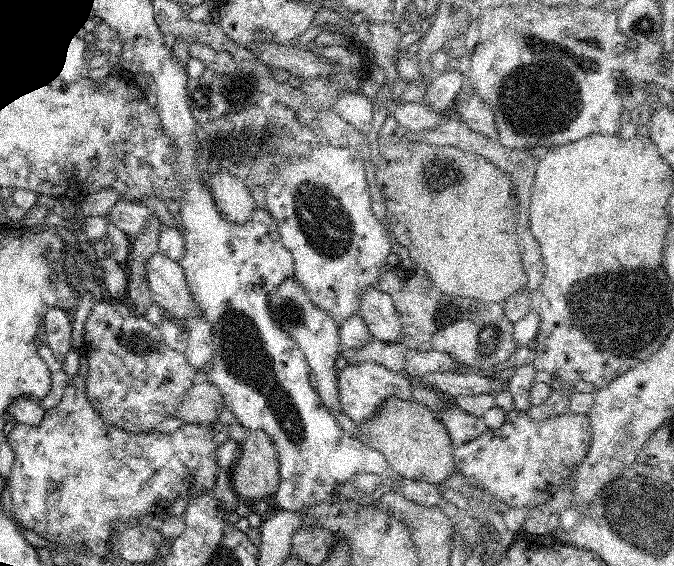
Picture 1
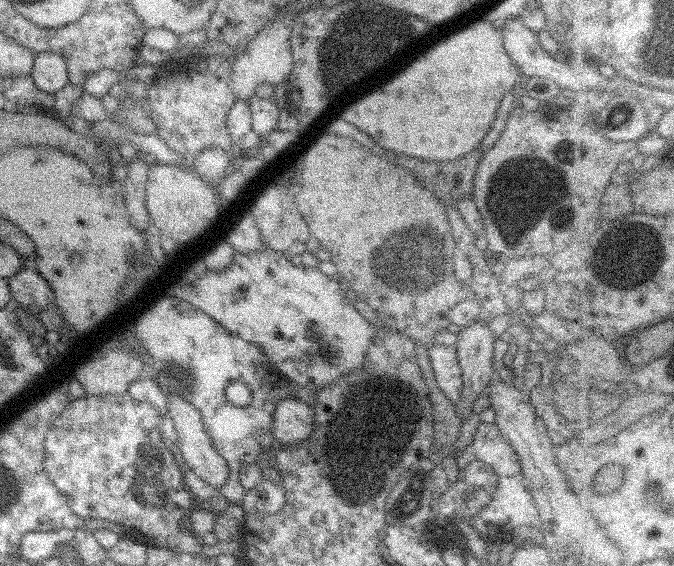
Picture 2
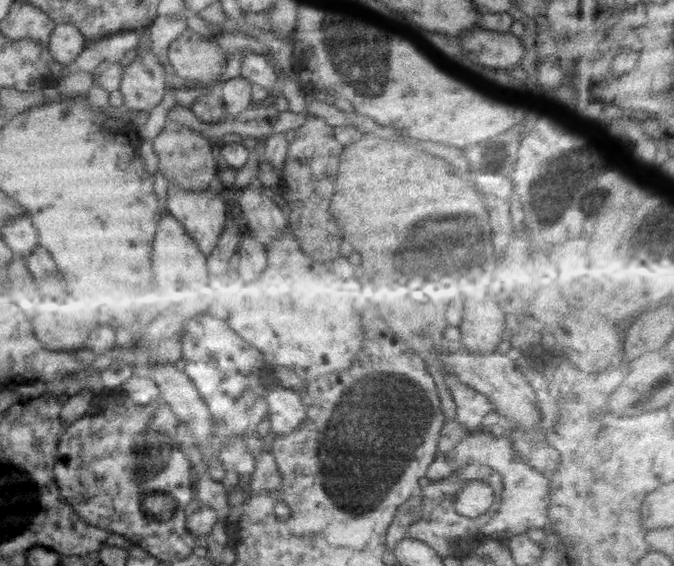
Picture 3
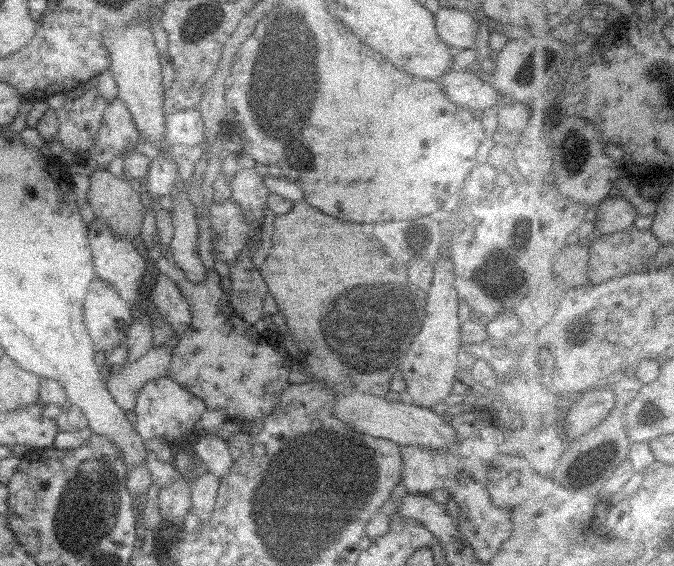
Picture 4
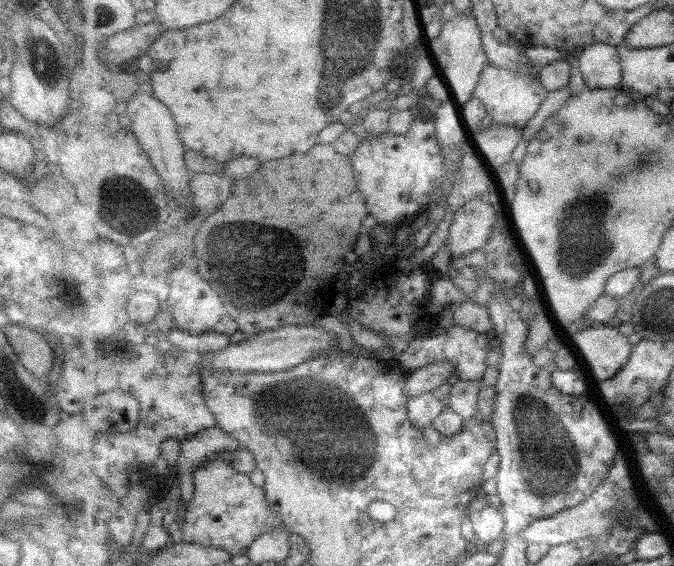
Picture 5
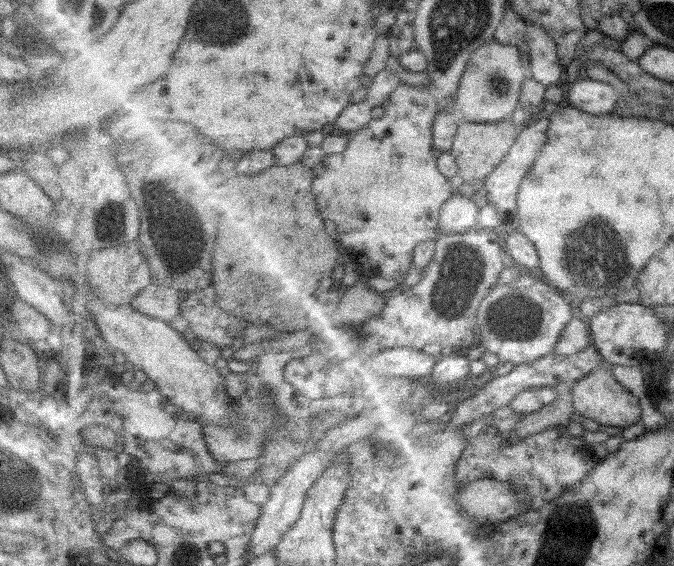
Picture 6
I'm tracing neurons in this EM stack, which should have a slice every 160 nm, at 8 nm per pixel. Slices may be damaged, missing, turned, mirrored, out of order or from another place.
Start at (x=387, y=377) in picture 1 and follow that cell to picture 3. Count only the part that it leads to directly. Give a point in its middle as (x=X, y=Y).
(x=201, y=215)

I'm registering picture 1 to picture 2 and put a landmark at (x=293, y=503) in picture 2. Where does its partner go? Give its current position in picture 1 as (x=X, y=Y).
(x=169, y=199)

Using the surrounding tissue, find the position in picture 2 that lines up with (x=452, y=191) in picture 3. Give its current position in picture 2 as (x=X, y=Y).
(x=421, y=203)

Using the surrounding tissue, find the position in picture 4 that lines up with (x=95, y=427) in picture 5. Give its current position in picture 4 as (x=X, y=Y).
(x=519, y=488)

